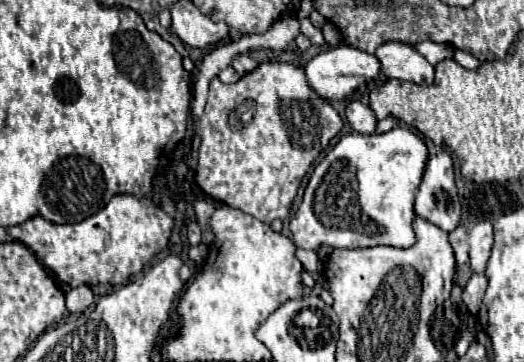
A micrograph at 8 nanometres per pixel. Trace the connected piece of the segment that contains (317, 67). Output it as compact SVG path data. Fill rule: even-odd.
M338 44L318 54L306 64L306 76L312 90L316 90L324 100L342 100L344 96L352 94L362 82L378 76L378 72L380 72L380 62L374 54L368 54L364 50L346 44Z

